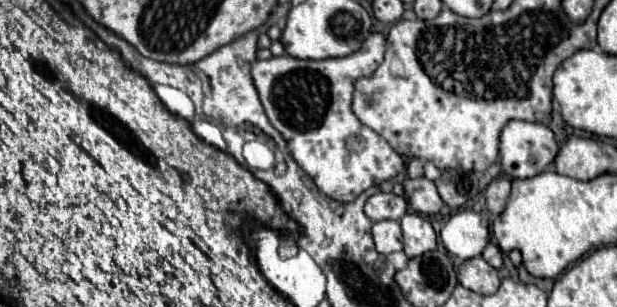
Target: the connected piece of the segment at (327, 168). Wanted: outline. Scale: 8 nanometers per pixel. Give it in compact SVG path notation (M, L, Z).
M372 33L364 41L362 49L346 57L322 59L322 61L300 61L290 55L280 55L280 57L270 57L266 61L258 59L252 63L252 79L270 123L282 133L288 147L292 149L292 157L314 179L316 187L324 191L326 195L330 195L332 199L338 199L340 203L354 201L368 187L394 179L404 169L404 159L378 133L362 125L356 119L356 115L350 111L354 81L358 77L368 77L374 73L374 69L384 59L384 49L386 49L384 35Z

